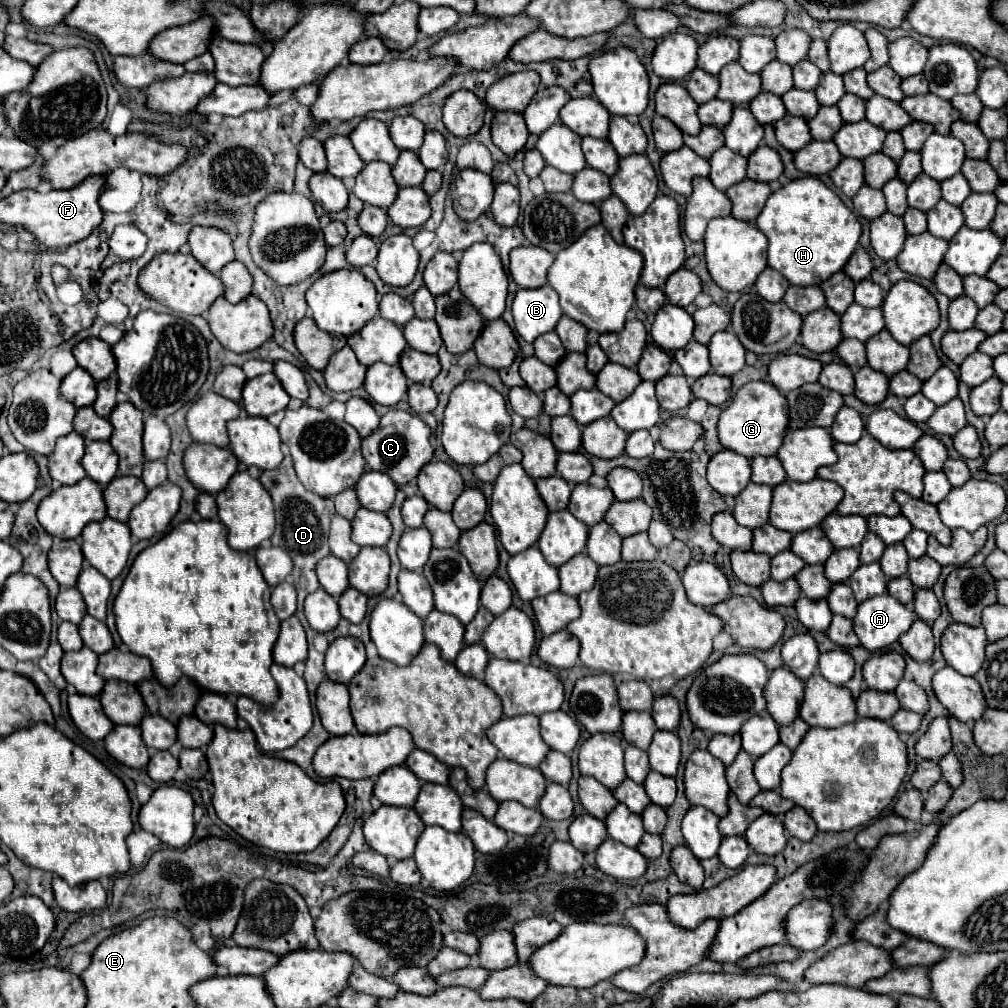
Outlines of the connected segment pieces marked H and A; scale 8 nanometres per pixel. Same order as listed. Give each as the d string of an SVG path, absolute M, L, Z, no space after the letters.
M814 176L792 180L784 188L772 192L756 220L756 226L768 238L768 266L778 270L782 276L788 278L790 284L796 286L818 286L822 284L822 280L828 280L834 272L840 272L850 260L852 252L856 250L862 234L862 226L856 214L838 198L838 194L834 194L824 182L820 182Z
M890 594L874 596L858 606L854 618L854 632L862 646L870 652L896 642L916 620L916 612L894 600Z

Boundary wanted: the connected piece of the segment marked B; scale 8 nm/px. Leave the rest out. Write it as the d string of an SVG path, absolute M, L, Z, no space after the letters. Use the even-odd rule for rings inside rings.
M546 284L536 290L518 290L512 304L512 314L518 334L526 342L534 342L540 334L554 330L564 312L556 290Z

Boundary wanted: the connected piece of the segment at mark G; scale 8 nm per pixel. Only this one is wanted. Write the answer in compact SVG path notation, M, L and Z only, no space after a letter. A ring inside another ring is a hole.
M764 380L748 382L738 390L730 406L720 414L718 438L724 448L734 450L750 460L754 456L776 456L778 448L782 446L786 426L788 426L788 414L786 414L784 394L770 382ZM748 450L760 450L760 452L748 452Z

